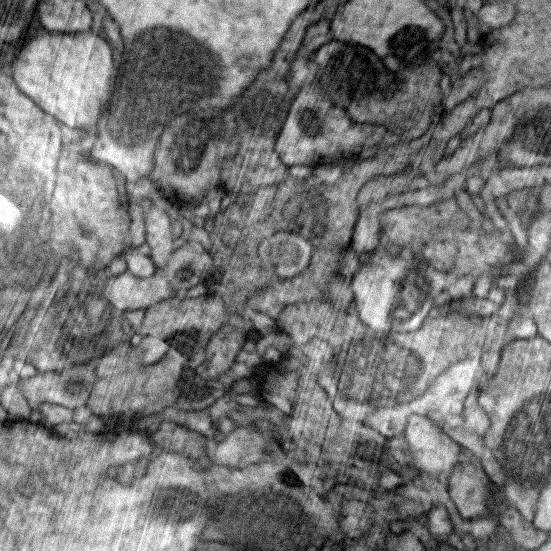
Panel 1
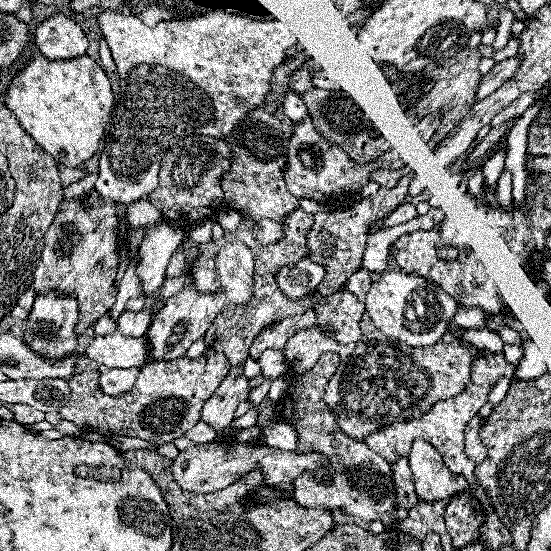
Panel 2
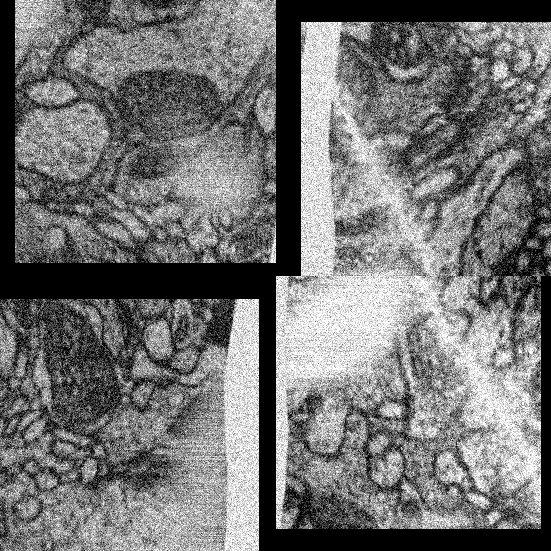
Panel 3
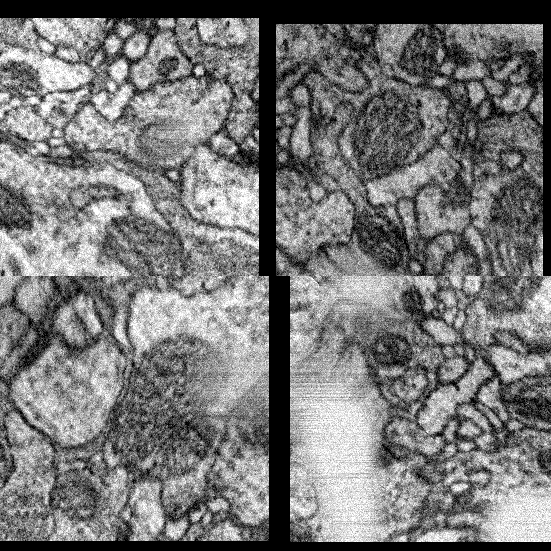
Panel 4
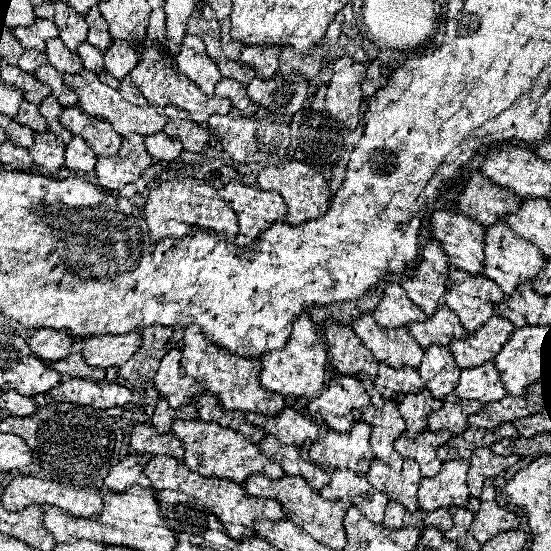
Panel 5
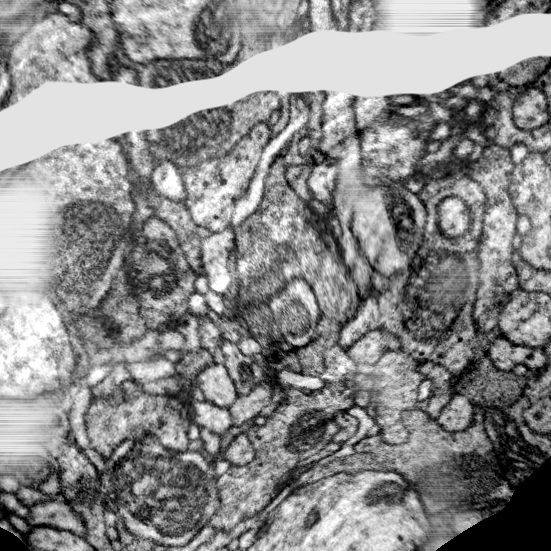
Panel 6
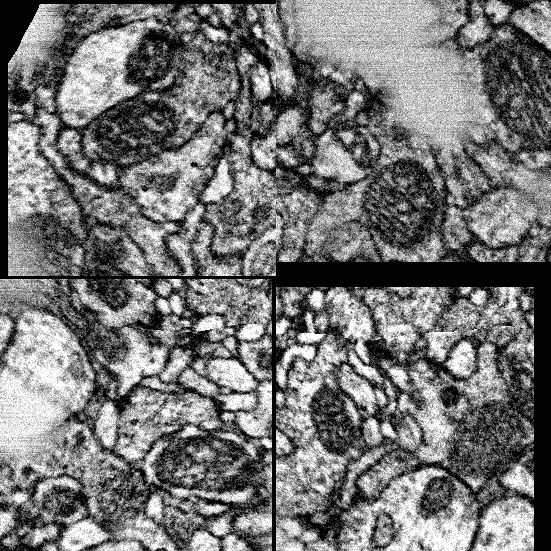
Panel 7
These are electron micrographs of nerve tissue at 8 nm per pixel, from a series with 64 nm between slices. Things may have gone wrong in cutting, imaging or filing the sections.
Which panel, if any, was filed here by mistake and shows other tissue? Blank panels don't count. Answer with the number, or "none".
5

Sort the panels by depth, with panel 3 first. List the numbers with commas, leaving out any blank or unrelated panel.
3, 6, 7, 1, 2, 4

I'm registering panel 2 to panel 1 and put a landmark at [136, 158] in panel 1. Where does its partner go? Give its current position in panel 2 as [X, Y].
[138, 184]

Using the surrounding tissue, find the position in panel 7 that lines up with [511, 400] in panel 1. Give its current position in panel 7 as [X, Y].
[480, 102]

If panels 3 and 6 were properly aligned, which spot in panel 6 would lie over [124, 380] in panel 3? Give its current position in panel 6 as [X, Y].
[211, 454]

